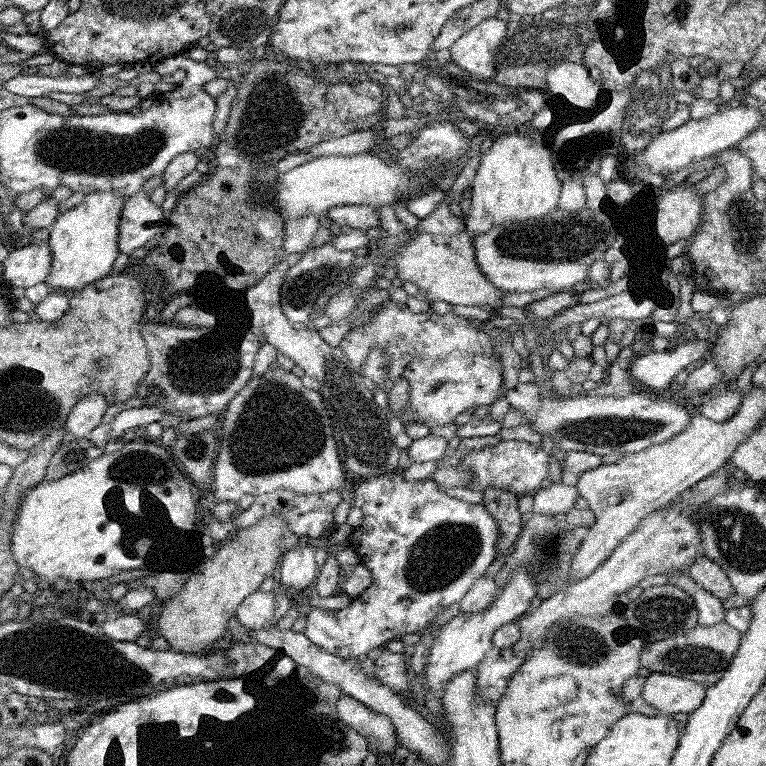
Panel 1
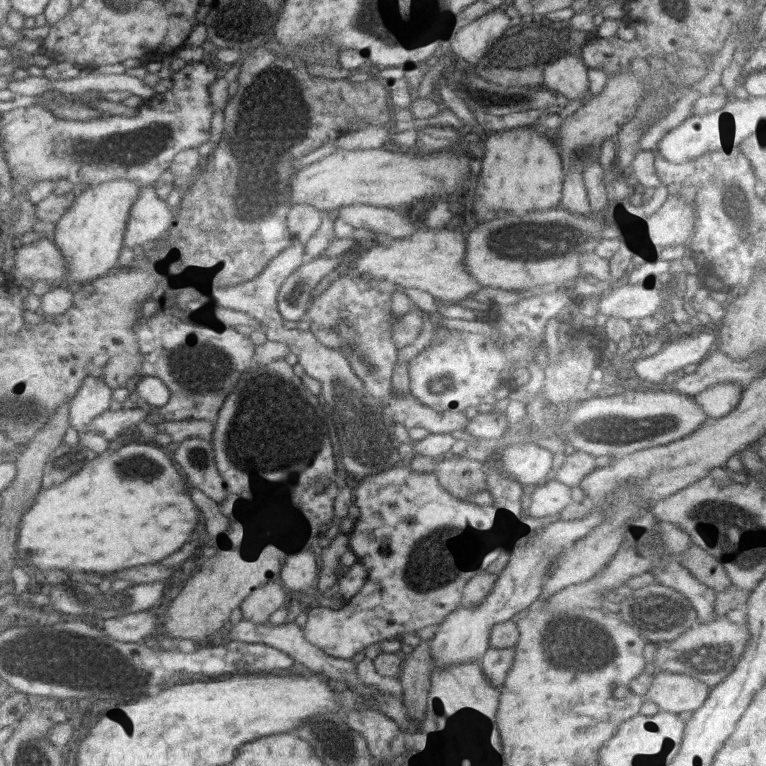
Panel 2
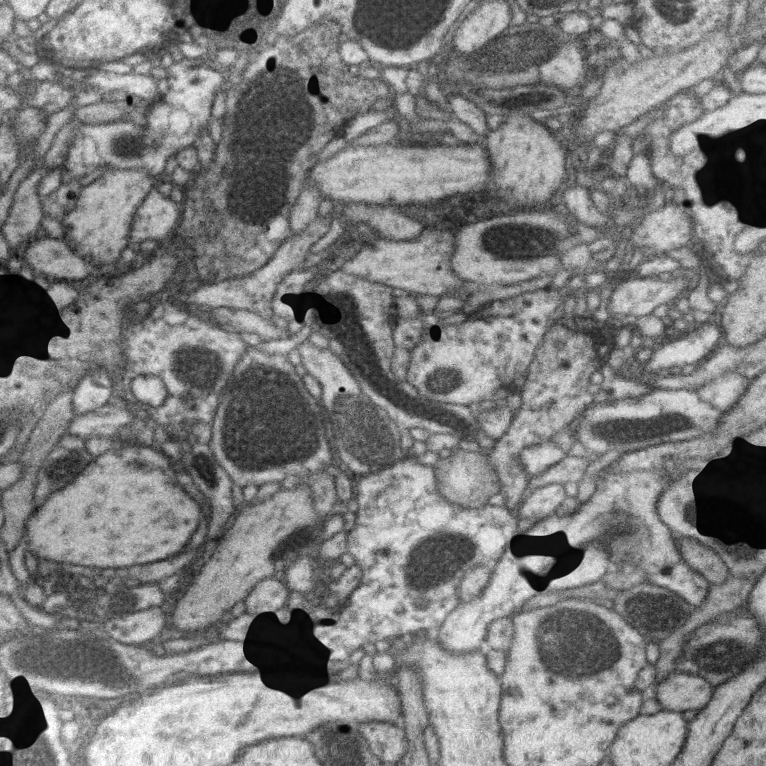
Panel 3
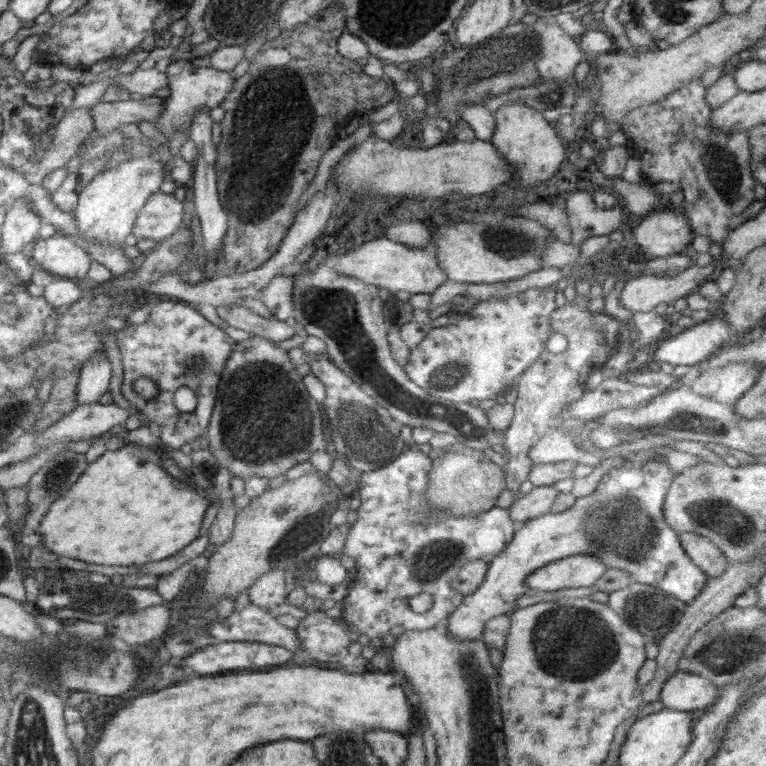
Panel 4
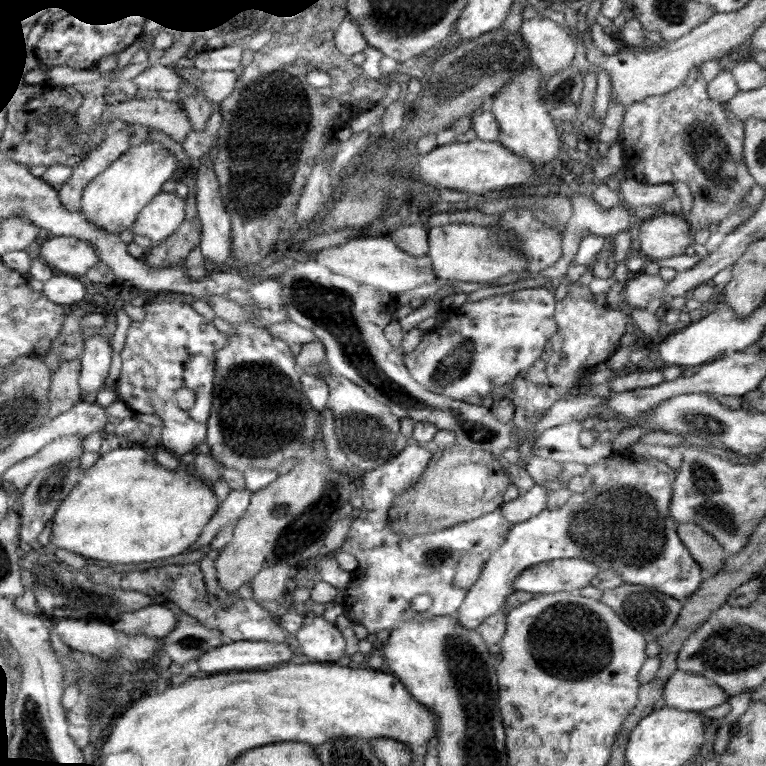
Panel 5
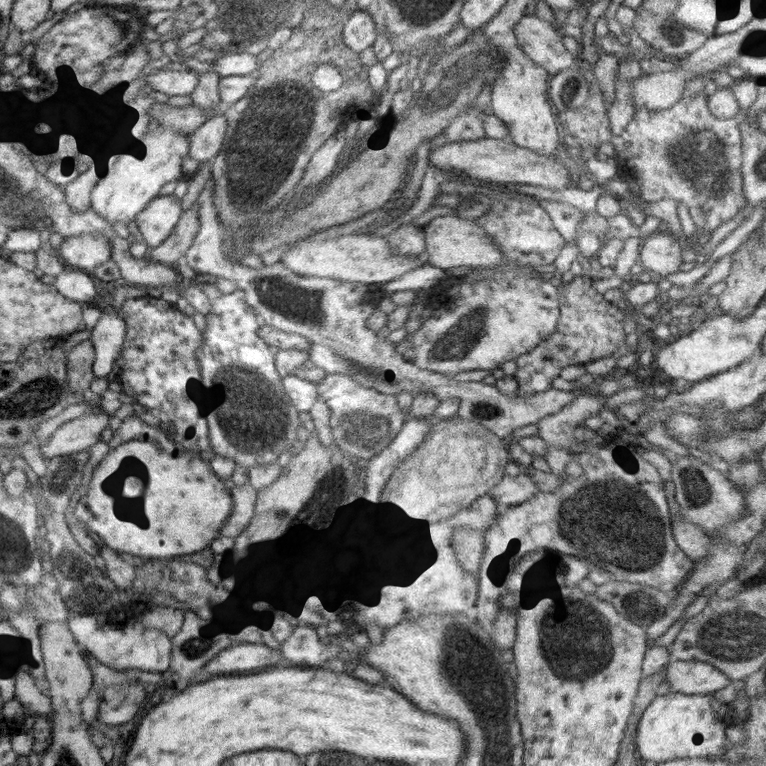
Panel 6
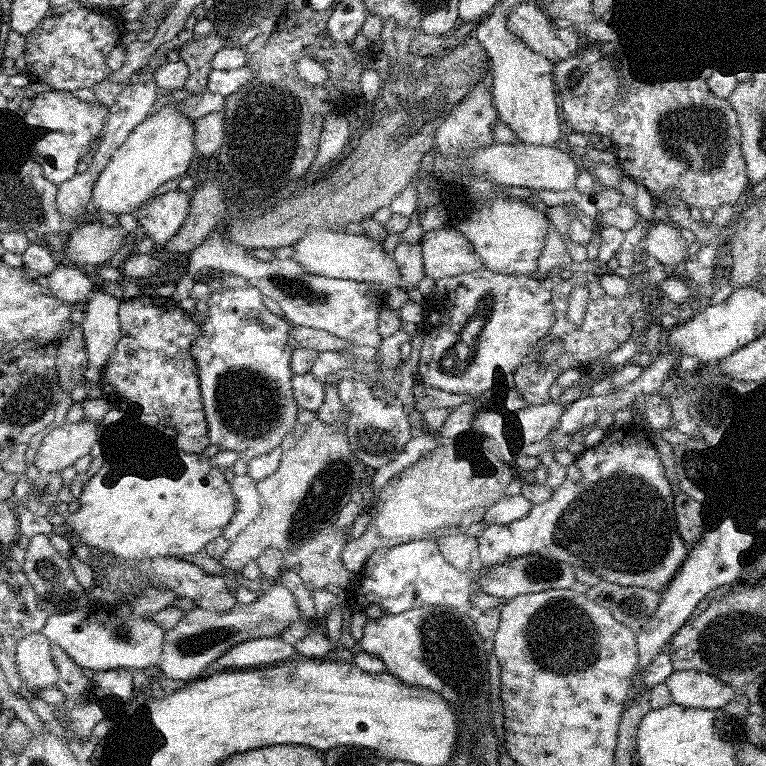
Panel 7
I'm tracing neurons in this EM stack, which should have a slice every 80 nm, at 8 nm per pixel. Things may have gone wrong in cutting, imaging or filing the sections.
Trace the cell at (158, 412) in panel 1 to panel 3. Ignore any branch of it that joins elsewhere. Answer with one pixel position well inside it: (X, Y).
(103, 423)

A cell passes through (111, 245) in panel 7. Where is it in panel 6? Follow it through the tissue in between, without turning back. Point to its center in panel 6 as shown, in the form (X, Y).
(84, 254)

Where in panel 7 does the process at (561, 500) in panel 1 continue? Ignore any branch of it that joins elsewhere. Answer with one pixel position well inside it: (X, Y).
(509, 510)

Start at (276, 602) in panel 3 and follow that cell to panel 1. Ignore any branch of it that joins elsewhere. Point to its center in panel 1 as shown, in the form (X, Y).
(256, 613)

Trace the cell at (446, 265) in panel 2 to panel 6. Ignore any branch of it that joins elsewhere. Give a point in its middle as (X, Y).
(359, 257)

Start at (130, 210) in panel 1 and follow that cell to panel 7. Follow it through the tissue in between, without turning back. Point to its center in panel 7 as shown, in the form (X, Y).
(161, 217)

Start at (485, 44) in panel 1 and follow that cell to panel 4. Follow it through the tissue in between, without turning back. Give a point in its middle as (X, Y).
(489, 16)

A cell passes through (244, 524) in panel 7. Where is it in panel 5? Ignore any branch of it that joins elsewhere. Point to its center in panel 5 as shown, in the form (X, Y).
(238, 501)

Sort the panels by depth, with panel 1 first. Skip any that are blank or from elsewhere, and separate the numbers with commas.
1, 2, 3, 4, 5, 6, 7

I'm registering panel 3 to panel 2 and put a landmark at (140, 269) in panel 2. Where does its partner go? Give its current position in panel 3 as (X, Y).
(140, 269)

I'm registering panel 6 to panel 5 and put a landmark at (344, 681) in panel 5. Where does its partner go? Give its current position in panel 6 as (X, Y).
(330, 690)

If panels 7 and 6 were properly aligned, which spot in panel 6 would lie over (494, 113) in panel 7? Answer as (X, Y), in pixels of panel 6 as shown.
(495, 111)

